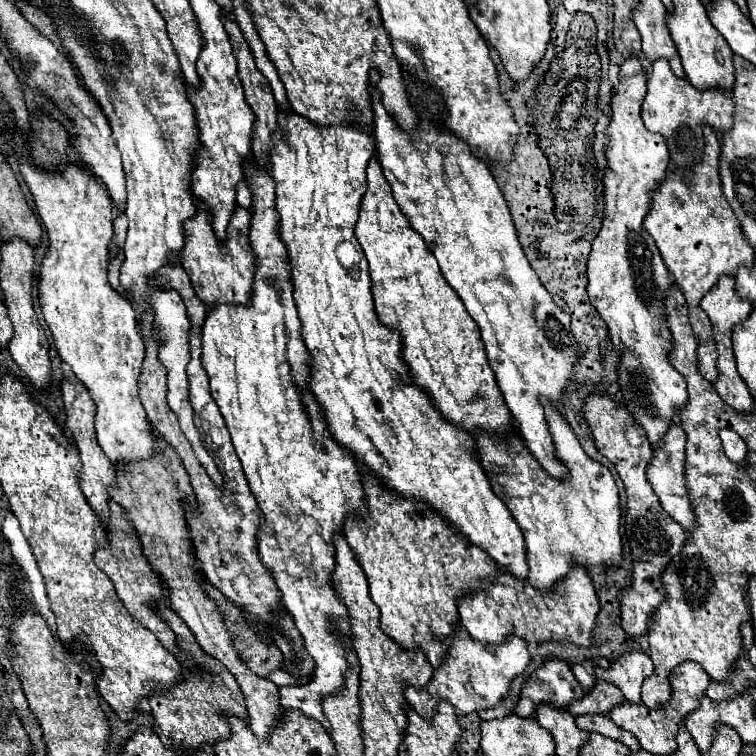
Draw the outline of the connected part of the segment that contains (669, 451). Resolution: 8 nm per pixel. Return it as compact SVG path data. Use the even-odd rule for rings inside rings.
M671 425L671 429L667 431L665 439L663 439L663 449L657 449L653 453L653 461L647 467L647 479L651 483L651 487L655 489L661 507L677 521L681 523L687 531L693 531L695 527L699 527L695 523L695 513L691 511L691 503L687 497L687 481L683 477L683 459L685 459L685 445L687 445L687 435L679 425Z

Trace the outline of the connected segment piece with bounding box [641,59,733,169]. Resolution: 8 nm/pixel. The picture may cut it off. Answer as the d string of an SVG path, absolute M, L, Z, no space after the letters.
M665 59L653 61L653 71L647 81L647 95L641 107L643 123L649 131L661 133L667 141L671 153L671 165L679 169L693 169L699 165L703 155L703 127L711 125L721 135L733 125L733 99L723 91L699 91L687 79L679 79L673 75L669 63Z

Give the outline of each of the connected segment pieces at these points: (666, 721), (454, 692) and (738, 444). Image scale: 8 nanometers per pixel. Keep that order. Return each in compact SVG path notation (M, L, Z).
M685 661L685 663L677 665L671 671L669 681L671 681L673 697L671 697L671 701L665 707L653 711L653 709L647 709L645 705L635 705L635 703L625 701L623 705L613 707L613 711L609 713L609 717L613 719L613 723L617 727L623 727L625 731L633 733L639 739L641 747L645 751L649 751L649 753L655 753L655 755L675 755L675 747L677 747L675 735L677 735L679 723L685 721L685 717L699 707L699 699L705 697L705 691L707 691L707 687L711 683L711 677L697 663Z
M459 627L455 639L449 641L449 653L443 659L443 667L435 669L431 683L423 691L417 691L415 687L407 687L405 699L427 721L431 721L437 715L439 701L451 703L461 715L479 713L497 707L509 695L511 681L525 671L529 661L531 657L527 643L519 637L507 637L507 641L501 645L489 645L489 643L473 641L467 635L467 631Z
M721 429L719 431L719 437L723 441L723 449L725 449L725 455L739 467L747 469L749 467L749 461L747 461L747 445L745 441L731 429Z

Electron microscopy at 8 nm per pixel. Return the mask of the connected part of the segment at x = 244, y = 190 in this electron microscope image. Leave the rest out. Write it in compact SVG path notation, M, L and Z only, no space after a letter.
M239 181L239 185L237 185L237 203L245 209L251 209L251 205L253 205L253 193L251 193L251 187L247 185L247 181Z

